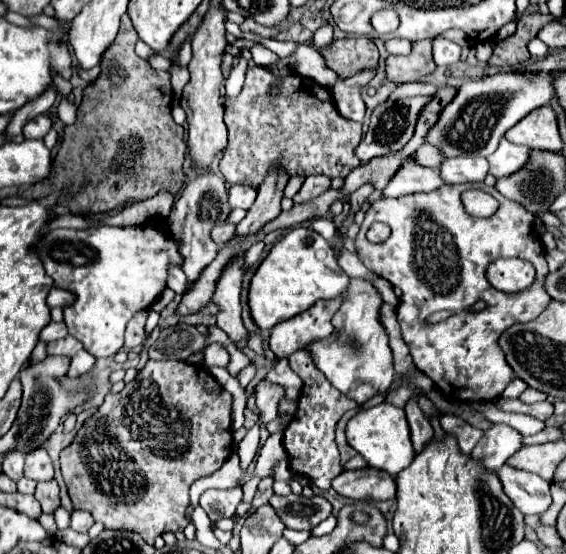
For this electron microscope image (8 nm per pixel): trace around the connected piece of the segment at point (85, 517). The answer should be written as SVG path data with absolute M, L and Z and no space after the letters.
M81 510L71 512L71 528L75 532L87 532L91 524L93 524L93 516L89 512L81 512Z

